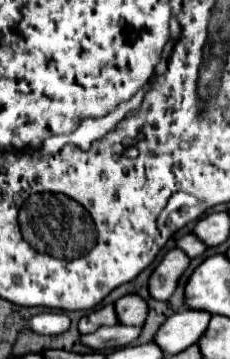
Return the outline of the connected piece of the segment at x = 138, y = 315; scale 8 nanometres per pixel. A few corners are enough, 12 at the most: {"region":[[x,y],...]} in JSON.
{"region":[[138,294],[122,296],[116,314],[122,324],[142,326],[148,304]]}

